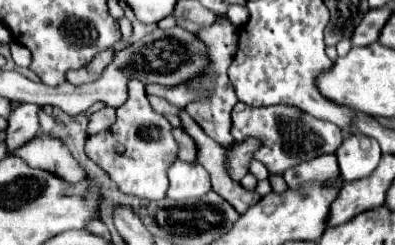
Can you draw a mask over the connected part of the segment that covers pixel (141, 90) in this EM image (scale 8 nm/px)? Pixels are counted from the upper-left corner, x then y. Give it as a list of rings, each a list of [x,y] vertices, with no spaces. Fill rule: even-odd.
[[[131,80],[127,88],[129,98],[123,106],[117,108],[115,124],[109,130],[91,136],[85,144],[85,152],[111,176],[111,180],[119,186],[121,192],[149,200],[163,200],[169,186],[167,168],[177,160],[177,142],[171,134],[171,124],[165,120],[165,116],[157,114],[151,108],[145,96],[145,86],[139,84],[139,80]],[[117,144],[125,148],[121,154],[117,152]]]

